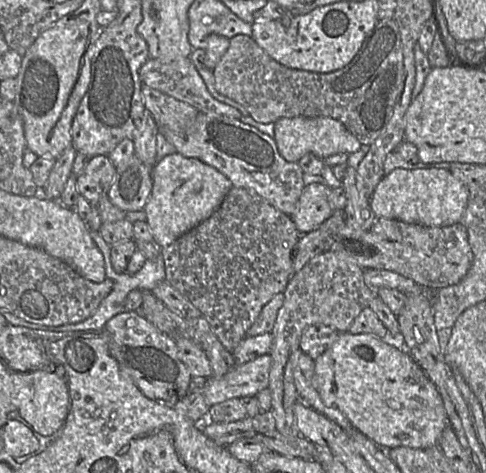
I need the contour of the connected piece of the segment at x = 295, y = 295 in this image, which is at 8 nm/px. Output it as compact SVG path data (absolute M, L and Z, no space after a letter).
M325 251L316 255L300 271L294 273L282 293L284 301L278 311L273 329L270 332L272 345L269 355L272 358L272 365L268 387L271 392L271 410L275 416L276 430L284 436L301 436L294 416L294 406L299 400L299 396L293 381L293 369L296 367L299 359L301 334L306 327L313 324L330 326L338 332L348 331L354 319L364 308L369 306L370 300L375 295L375 290L371 289L365 283L363 272L364 269L344 253Z

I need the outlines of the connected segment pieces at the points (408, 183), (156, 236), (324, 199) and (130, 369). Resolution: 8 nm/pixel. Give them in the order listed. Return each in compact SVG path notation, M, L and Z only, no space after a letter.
M396 168L382 178L369 198L369 204L377 218L395 219L426 227L446 227L461 221L468 198L467 186L449 170Z
M179 153L165 156L151 170L152 191L144 208L153 240L164 248L209 218L221 205L232 182L216 168Z
M323 183L304 186L296 210L290 216L301 235L317 229L333 214L328 202L329 189Z
M123 311L111 318L104 329L109 334L111 356L147 398L175 404L189 393L193 378L178 357L175 340L156 328L139 311Z

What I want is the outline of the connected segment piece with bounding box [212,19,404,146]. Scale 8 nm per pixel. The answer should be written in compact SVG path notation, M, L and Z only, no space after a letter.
M393 19L378 21L353 60L345 67L329 73L285 67L273 60L251 36L236 35L229 40L227 51L212 70L215 89L221 95L241 104L260 123L275 123L280 118L299 116L330 117L340 121L361 145L371 146L384 132L404 88L402 43L398 26Z

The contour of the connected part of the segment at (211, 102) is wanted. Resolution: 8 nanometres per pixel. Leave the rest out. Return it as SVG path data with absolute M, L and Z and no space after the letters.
M179 58L169 63L148 59L139 70L139 78L143 85L185 102L204 114L217 114L241 120L237 109L216 100L189 58Z

